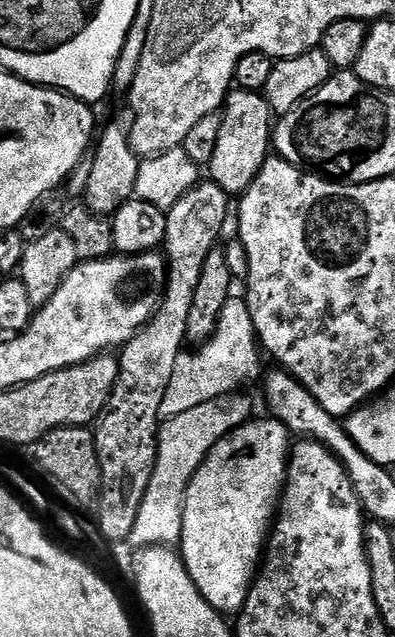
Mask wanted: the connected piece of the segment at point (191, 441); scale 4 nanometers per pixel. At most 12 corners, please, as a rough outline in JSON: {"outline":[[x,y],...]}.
{"outline":[[246,394],[161,423],[158,457],[129,543],[181,537],[187,486],[227,433]]}

